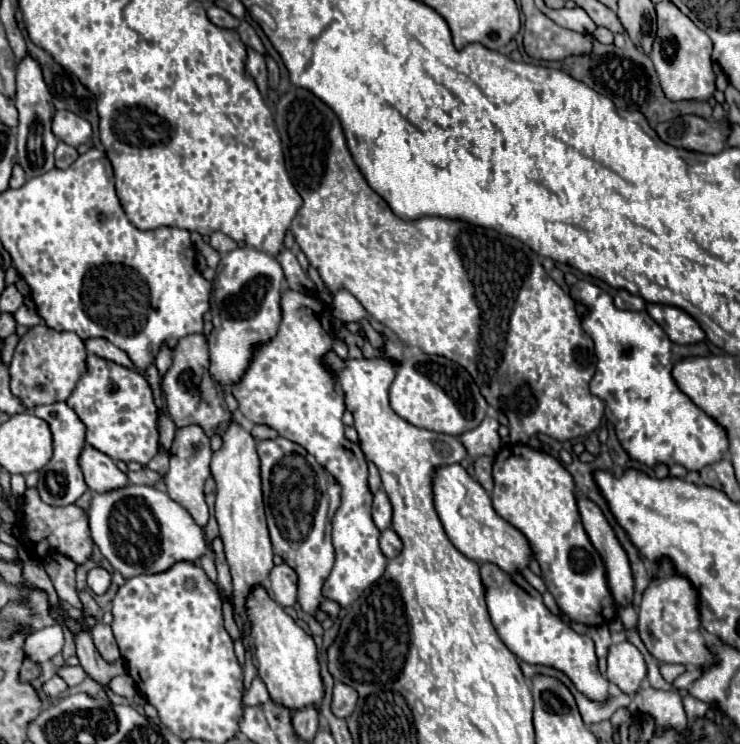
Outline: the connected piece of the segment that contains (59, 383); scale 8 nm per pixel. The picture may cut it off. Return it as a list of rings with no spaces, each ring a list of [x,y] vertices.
[[[45,324],[33,326],[21,336],[9,366],[11,394],[19,398],[27,410],[41,404],[65,402],[85,372],[85,358],[85,344],[75,332],[55,332]]]

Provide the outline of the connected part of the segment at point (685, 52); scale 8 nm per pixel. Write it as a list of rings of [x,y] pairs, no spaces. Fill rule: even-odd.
[[[671,2],[657,4],[657,38],[653,44],[651,60],[657,70],[665,96],[673,102],[681,100],[709,100],[715,92],[715,74],[711,68],[713,42],[699,30],[685,14]],[[677,42],[677,50],[675,50]]]

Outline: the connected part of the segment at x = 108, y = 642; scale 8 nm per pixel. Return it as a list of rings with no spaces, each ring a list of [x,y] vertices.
[[[97,624],[95,628],[91,628],[91,636],[93,636],[93,642],[95,642],[95,648],[99,650],[99,654],[109,660],[109,664],[117,662],[121,658],[121,652],[117,648],[117,642],[113,638],[113,632],[107,624]]]

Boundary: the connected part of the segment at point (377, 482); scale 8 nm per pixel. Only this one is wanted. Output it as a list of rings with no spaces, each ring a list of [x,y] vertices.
[[[368,462],[368,470],[369,470],[368,476],[369,490],[371,490],[371,492],[376,492],[382,486],[378,469],[373,463]]]

